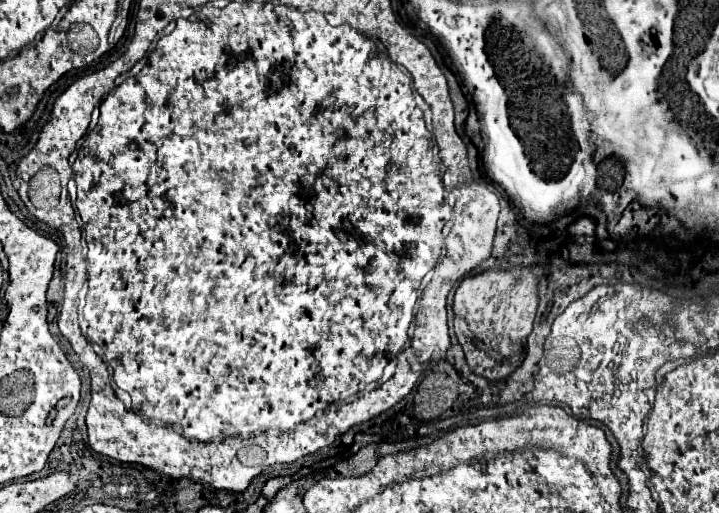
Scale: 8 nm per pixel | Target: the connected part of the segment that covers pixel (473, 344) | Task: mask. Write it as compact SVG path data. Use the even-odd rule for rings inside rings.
M493 268L465 278L455 292L453 328L471 372L487 380L509 378L525 358L525 344L533 328L535 310L537 280L529 268L513 268L509 272Z

